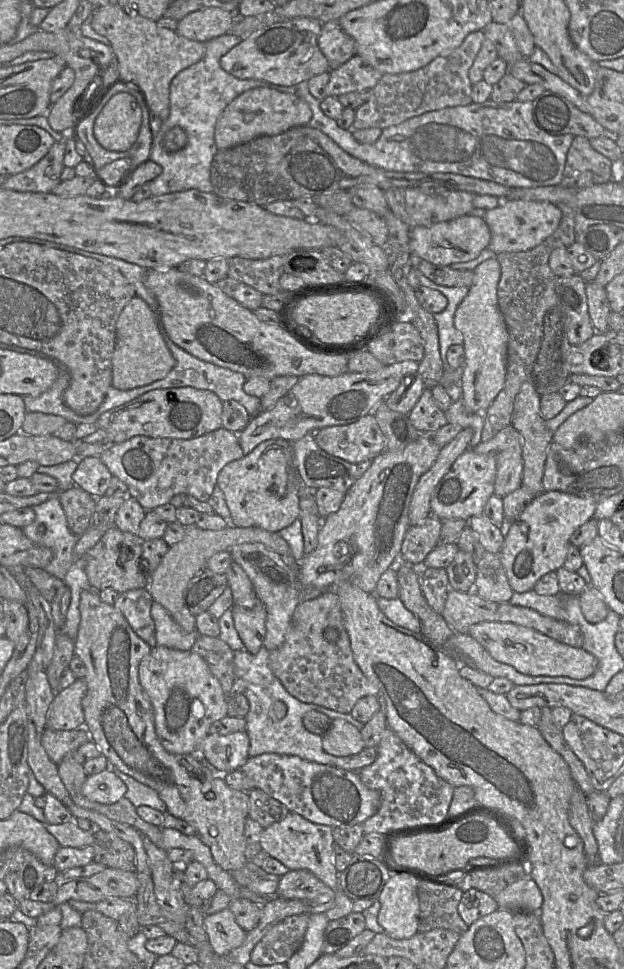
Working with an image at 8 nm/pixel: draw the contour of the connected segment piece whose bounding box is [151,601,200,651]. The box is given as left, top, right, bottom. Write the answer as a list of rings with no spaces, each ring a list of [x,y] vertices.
[[[155,601],[152,603],[151,616],[155,624],[156,646],[190,651],[200,637],[196,630],[190,633],[182,630],[165,608]]]

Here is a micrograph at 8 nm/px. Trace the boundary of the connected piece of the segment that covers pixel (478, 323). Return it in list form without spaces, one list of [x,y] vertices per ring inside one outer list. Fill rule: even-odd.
[[[492,257],[473,271],[469,292],[455,311],[454,326],[464,336],[465,369],[461,379],[463,405],[468,413],[483,413],[505,385],[509,332],[498,301],[500,263],[496,257]]]

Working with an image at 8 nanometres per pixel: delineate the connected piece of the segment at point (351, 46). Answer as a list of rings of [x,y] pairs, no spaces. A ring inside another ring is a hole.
[[[335,20],[322,23],[318,47],[326,57],[330,70],[338,68],[356,55],[355,40]]]

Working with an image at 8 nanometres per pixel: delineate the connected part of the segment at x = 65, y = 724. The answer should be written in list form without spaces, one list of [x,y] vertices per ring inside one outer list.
[[[78,678],[68,688],[61,690],[52,701],[46,717],[46,728],[74,730],[84,727],[82,700],[87,691],[85,678]]]

